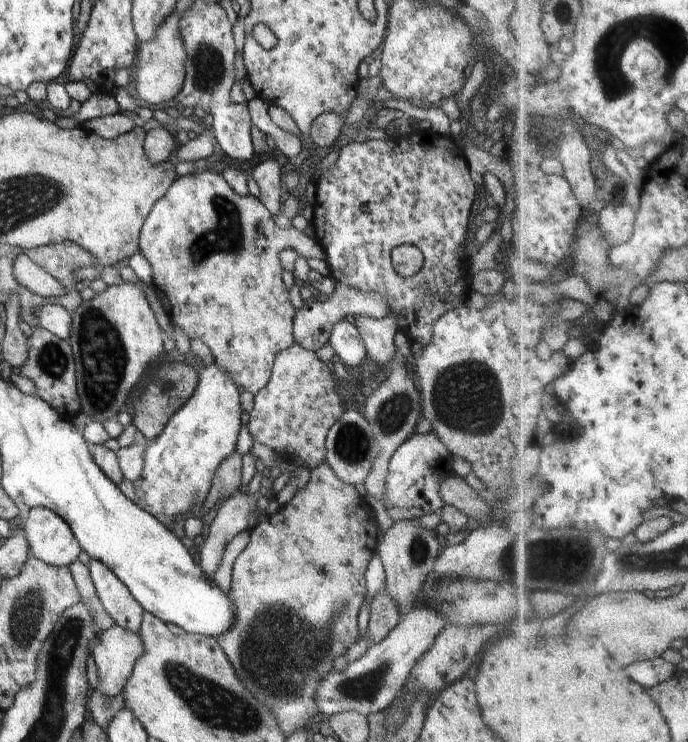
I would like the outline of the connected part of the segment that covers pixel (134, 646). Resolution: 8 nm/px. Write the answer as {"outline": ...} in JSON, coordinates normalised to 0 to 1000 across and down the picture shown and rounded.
{"outline":[[[172,842],[144,853],[131,872],[131,884],[142,900],[140,930],[154,941],[174,937],[198,889],[208,879],[209,868],[203,863],[203,854],[180,849]]]}

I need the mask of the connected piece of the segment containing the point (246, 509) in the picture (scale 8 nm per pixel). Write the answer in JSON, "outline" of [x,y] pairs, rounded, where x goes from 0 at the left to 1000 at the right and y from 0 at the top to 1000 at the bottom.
{"outline":[[[375,648],[331,671],[320,681],[314,697],[304,708],[304,720],[297,733],[289,739],[288,759],[291,768],[302,782],[311,782],[311,775],[320,755],[326,749],[328,733],[346,718],[360,716],[360,695],[372,685],[372,668],[363,662],[374,659]]]}

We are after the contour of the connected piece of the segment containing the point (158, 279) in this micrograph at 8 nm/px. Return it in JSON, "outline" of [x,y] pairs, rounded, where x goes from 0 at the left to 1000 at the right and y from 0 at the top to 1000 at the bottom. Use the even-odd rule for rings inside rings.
{"outline":[[[282,232],[272,237],[259,239],[251,244],[241,263],[224,275],[221,284],[212,294],[205,318],[202,322],[202,336],[221,357],[224,373],[224,389],[237,403],[235,415],[241,419],[250,439],[259,438],[276,458],[294,458],[305,470],[314,493],[334,504],[334,509],[340,512],[340,518],[352,520],[358,528],[374,532],[375,528],[387,520],[391,513],[400,480],[422,469],[422,465],[429,462],[426,454],[426,433],[430,418],[426,415],[420,404],[420,391],[416,389],[410,379],[413,367],[410,356],[404,352],[404,342],[416,334],[430,337],[430,341],[445,349],[458,348],[474,352],[474,342],[469,340],[467,327],[458,321],[446,318],[442,313],[436,313],[429,306],[410,309],[401,305],[395,288],[384,279],[384,275],[365,263],[352,265],[326,244],[323,236],[311,235],[310,232]]]}

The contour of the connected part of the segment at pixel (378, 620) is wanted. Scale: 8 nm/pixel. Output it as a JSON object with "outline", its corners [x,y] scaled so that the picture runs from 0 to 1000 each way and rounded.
{"outline":[[[561,794],[555,795],[552,801],[547,801],[539,813],[533,845],[538,868],[544,869],[561,860],[564,852],[576,846],[583,827],[578,817],[573,814],[573,809],[570,809]]]}

